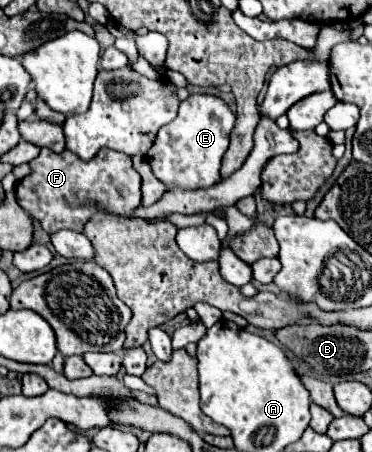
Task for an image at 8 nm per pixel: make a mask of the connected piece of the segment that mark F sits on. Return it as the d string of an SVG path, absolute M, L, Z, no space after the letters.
M42 148L40 156L36 156L30 166L32 174L20 180L16 186L18 202L32 218L42 224L48 234L54 234L62 228L82 232L86 220L94 214L94 208L108 210L112 214L130 214L142 202L140 174L132 168L132 158L116 150L104 148L92 160L84 162L70 150L56 154L48 148Z

